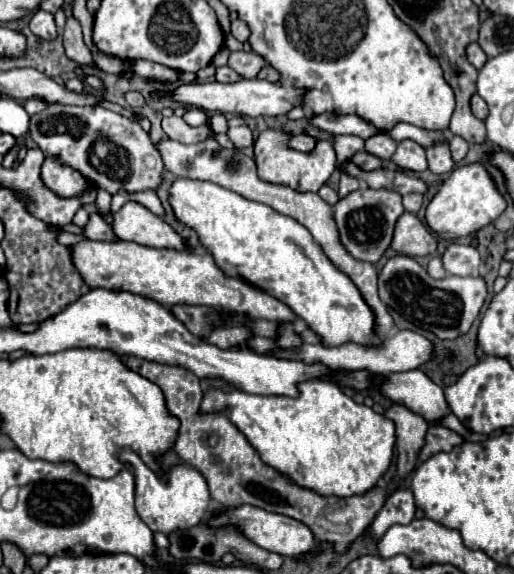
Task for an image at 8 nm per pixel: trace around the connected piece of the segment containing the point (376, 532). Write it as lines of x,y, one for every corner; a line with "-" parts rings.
398,489
386,499
384,507
374,517
368,533
370,533
372,539
380,539
390,525
394,525
394,523
402,523
402,525
410,523
414,519
414,513
416,513
416,503
414,503
412,491

